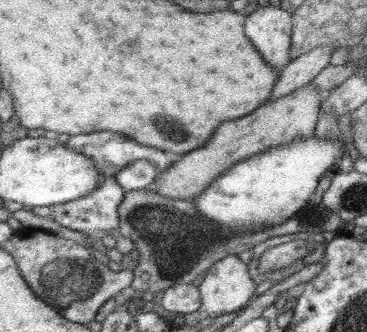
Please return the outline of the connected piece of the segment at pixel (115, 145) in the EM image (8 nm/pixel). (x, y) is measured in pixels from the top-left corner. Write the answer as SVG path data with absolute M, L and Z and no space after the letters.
M99 131L70 136L64 144L67 150L89 157L105 177L114 176L125 165L145 159L158 166L158 172L170 167L162 150L143 146L131 137L117 132Z

